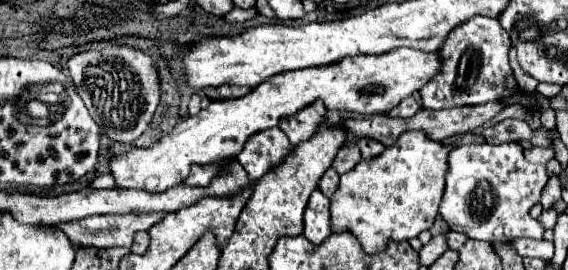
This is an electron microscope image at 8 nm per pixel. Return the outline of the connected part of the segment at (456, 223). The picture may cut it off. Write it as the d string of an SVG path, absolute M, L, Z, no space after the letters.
M519 143L459 145L449 153L447 187L439 213L453 231L465 233L471 239L487 243L513 241L521 235L539 239L545 229L538 220L529 217L529 209L539 203L547 181L547 169L529 163Z

